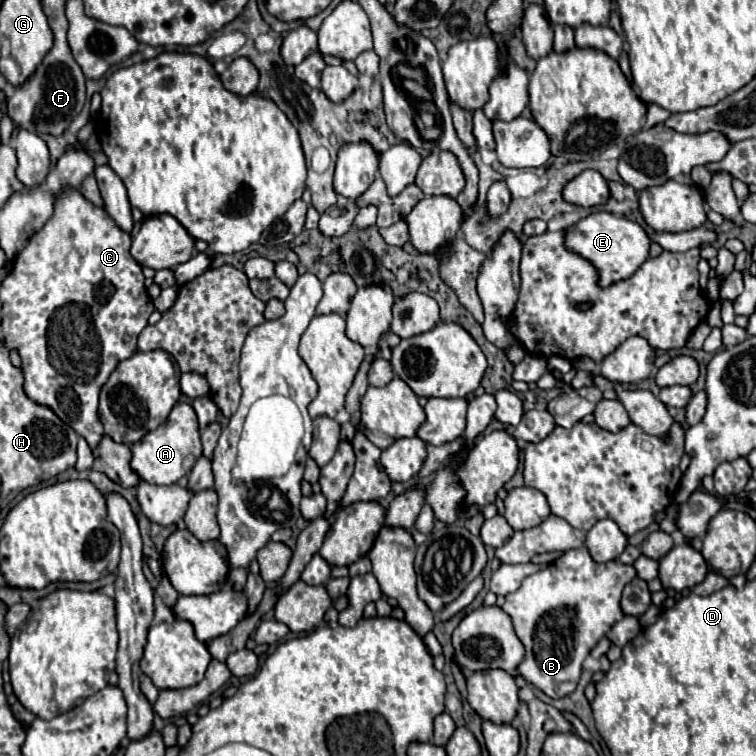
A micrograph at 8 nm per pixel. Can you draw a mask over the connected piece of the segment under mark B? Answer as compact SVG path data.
M586 547L570 549L546 569L524 577L520 589L508 593L502 605L526 647L526 659L518 665L520 675L552 699L570 695L578 685L582 661L610 627L624 617L620 597L624 585L634 577L632 565L620 561L596 563Z

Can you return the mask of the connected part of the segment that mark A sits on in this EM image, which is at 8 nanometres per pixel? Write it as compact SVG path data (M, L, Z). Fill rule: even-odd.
M176 403L164 425L160 425L156 431L148 433L136 445L132 445L130 465L144 481L152 485L172 485L180 477L190 473L190 469L194 467L200 455L202 449L200 449L200 431L198 431L196 413L192 405Z

